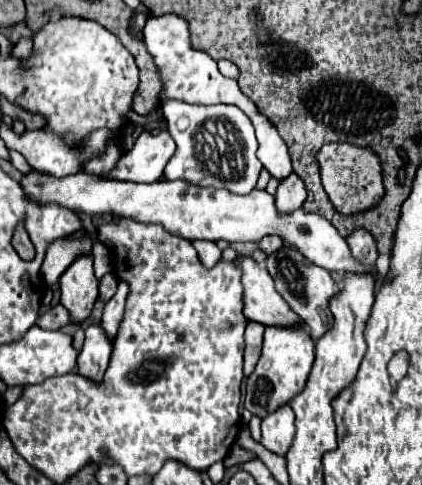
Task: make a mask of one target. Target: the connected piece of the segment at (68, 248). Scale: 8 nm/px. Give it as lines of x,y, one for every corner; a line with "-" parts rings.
57,239
49,245
45,261
41,265
41,275
47,285
55,285
59,277
63,275
63,269
67,269
77,255
91,253
91,241
89,239

